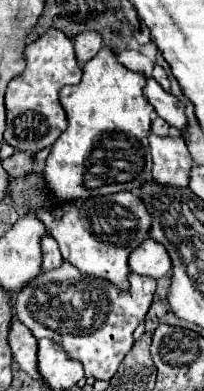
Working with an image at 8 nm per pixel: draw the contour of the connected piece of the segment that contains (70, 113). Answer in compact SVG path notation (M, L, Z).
M103 47L89 63L83 67L83 79L79 85L63 87L59 99L63 109L67 111L67 129L59 135L59 139L51 145L51 153L45 161L45 169L41 177L45 181L45 189L51 199L55 199L55 207L49 207L55 219L61 219L65 203L73 203L77 199L89 199L95 195L111 195L119 191L137 191L143 183L151 179L149 175L149 131L151 131L151 115L153 107L141 95L141 87L145 85L145 77L141 73L125 69L115 53L109 47Z

